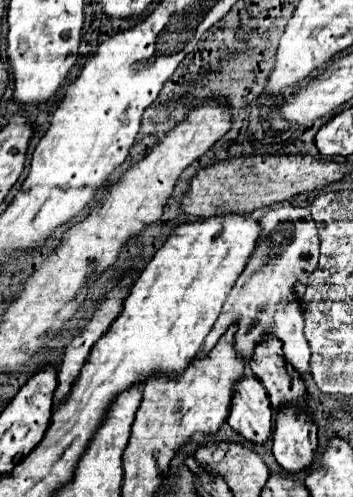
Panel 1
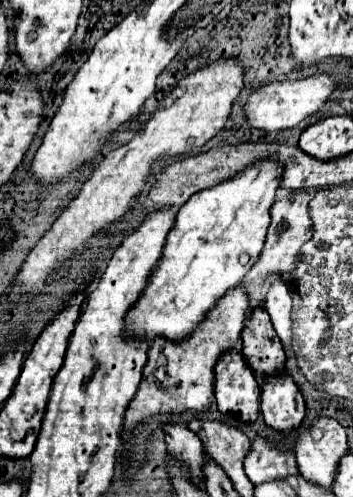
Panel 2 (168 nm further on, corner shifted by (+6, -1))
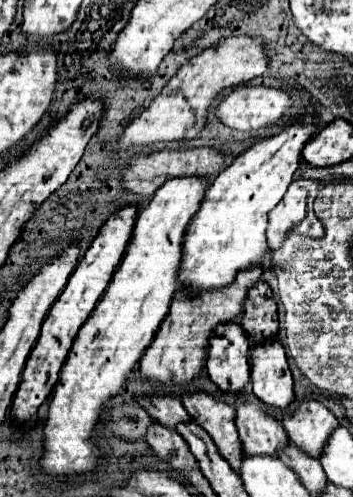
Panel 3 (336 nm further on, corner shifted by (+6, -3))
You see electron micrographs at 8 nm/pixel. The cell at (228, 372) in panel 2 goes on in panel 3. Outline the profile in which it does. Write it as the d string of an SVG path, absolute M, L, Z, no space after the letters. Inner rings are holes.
M233 323L233 327L217 327L217 335L209 341L207 371L211 381L225 393L241 393L247 387L251 379L249 341L239 323Z

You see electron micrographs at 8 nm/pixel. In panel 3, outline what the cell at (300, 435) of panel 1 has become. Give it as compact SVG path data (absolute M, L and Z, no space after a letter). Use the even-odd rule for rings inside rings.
M279 341L251 349L251 383L253 393L267 407L285 411L295 401L293 377Z

